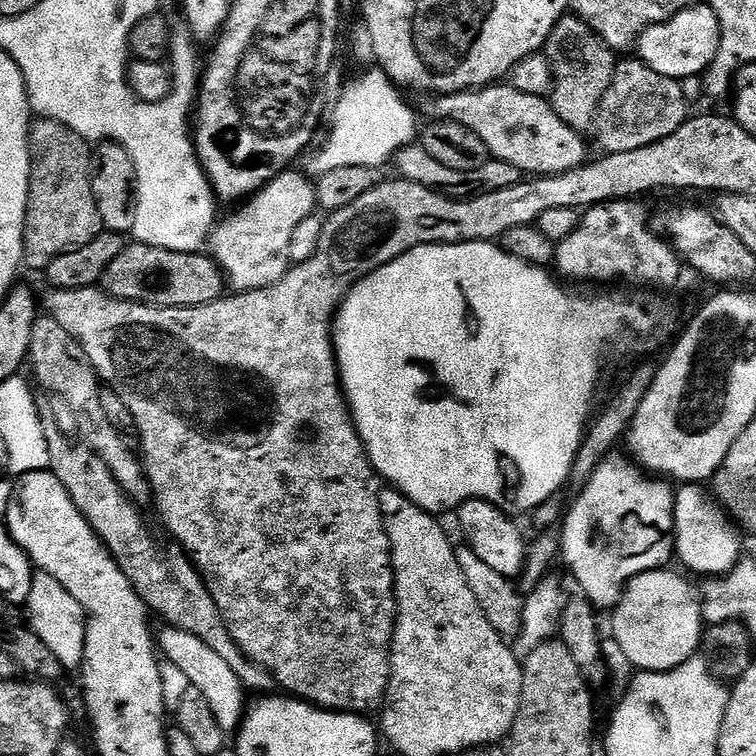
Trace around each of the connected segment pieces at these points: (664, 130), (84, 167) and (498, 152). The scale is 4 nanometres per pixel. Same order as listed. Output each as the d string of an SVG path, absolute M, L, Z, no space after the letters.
M639 58L621 59L616 65L616 73L610 82L610 90L606 90L602 98L594 125L594 136L600 139L600 144L604 147L603 151L609 153L638 150L642 146L662 142L662 138L670 138L670 134L674 134L674 130L678 130L678 126L682 126L690 116L688 104L684 101L684 87L681 81L666 78L666 74L658 74L658 70L650 70L650 66L646 66Z
M37 119L30 129L32 146L32 181L28 187L28 209L24 219L23 267L43 273L55 256L66 254L94 242L105 231L102 214L98 214L98 202L94 202L92 189L92 152L89 141L84 140L70 126L62 126L57 120Z
M504 82L489 84L487 88L473 88L471 92L455 92L449 96L436 96L424 112L432 120L453 120L466 130L474 130L482 142L486 142L488 155L493 160L510 162L510 166L517 168L522 174L537 176L553 176L580 168L589 159L588 148L584 145L585 137L574 131L553 110L551 103L543 96L534 94L522 94L522 90L509 86Z

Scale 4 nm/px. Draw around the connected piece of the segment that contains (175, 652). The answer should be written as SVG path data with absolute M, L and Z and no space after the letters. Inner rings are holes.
M164 626L161 629L161 632L158 632L158 648L163 659L178 666L189 679L191 688L198 690L198 694L202 694L202 698L210 702L210 710L214 718L218 718L218 726L222 726L225 734L235 733L246 711L246 703L244 704L246 690L238 674L234 674L229 664L215 650L210 650L210 646L202 642L202 638L194 638L194 634L186 634L186 630L177 628Z

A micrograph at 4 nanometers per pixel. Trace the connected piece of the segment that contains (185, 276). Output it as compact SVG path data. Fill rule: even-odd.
M128 242L122 254L110 262L102 288L109 296L135 304L149 304L155 308L197 308L225 295L226 277L216 259L203 251L175 252Z

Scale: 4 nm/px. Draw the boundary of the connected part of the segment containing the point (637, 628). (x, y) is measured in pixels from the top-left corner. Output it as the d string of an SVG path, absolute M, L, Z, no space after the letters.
M672 570L643 572L624 588L612 616L612 636L620 652L642 672L669 672L697 655L705 630L697 589Z

